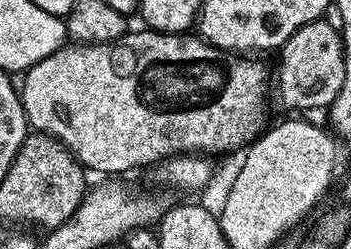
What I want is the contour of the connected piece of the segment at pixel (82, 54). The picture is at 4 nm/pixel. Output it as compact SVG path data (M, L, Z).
M152 30L130 31L129 35L116 40L114 44L86 44L84 46L66 46L60 48L51 58L44 60L24 73L25 85L20 85L21 104L25 107L25 116L34 133L51 136L73 153L81 167L90 173L102 172L105 178L121 178L124 172L133 172L136 168L149 168L171 160L175 156L200 154L205 158L217 158L220 152L237 152L248 149L258 137L266 131L265 95L271 92L271 72L260 64L257 58L242 58L237 54L222 52L204 39L196 40L193 34L166 34Z

